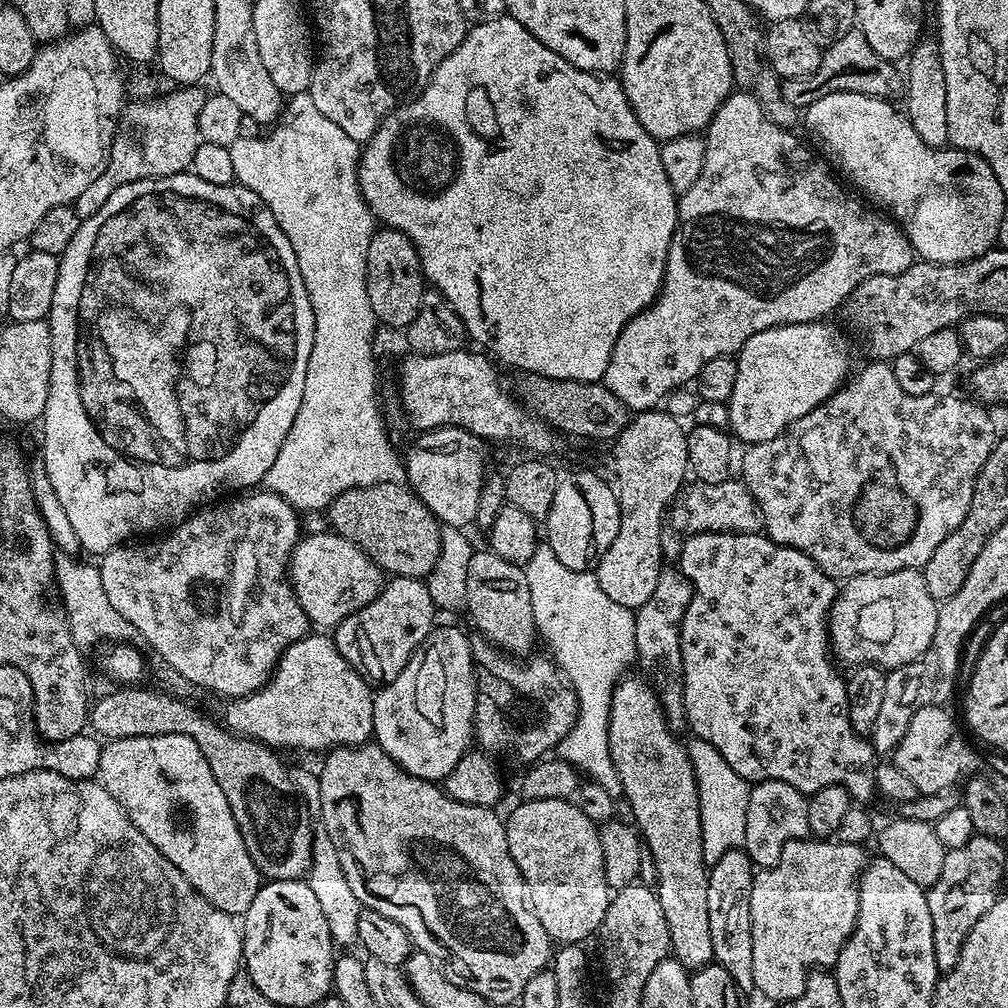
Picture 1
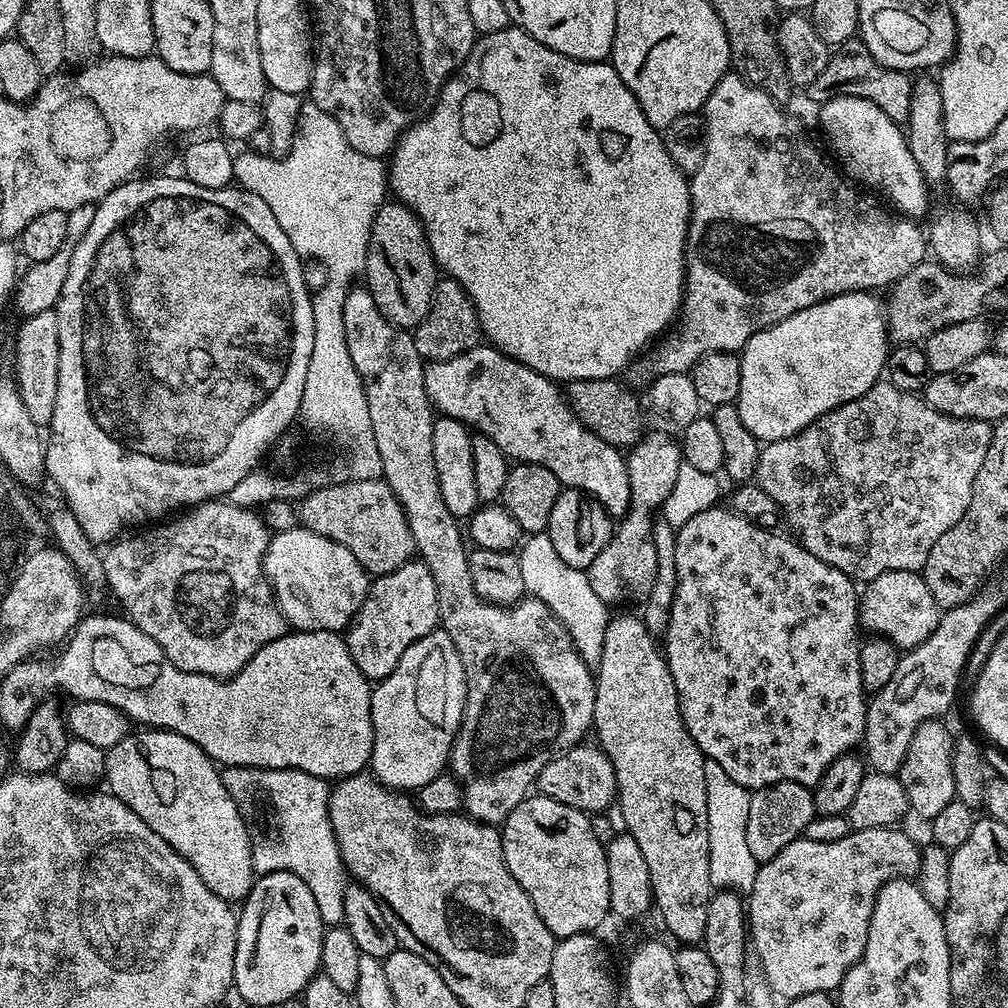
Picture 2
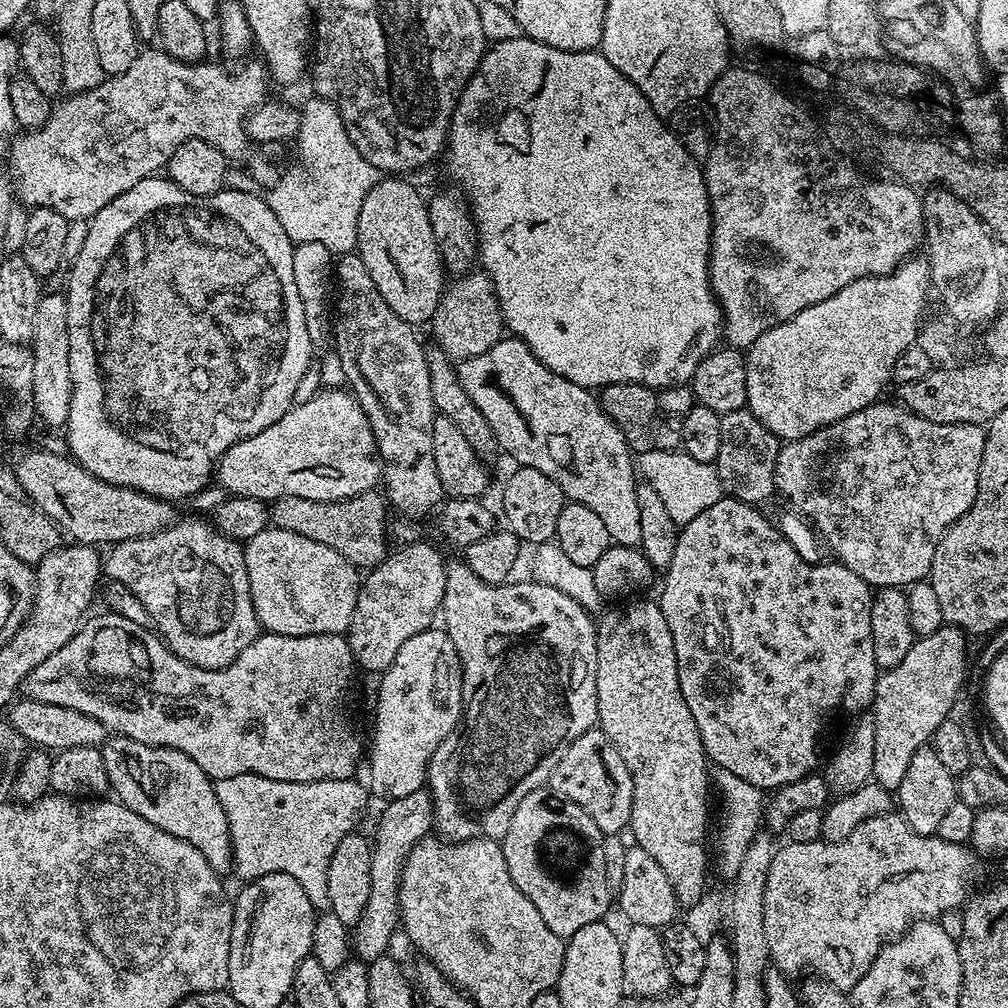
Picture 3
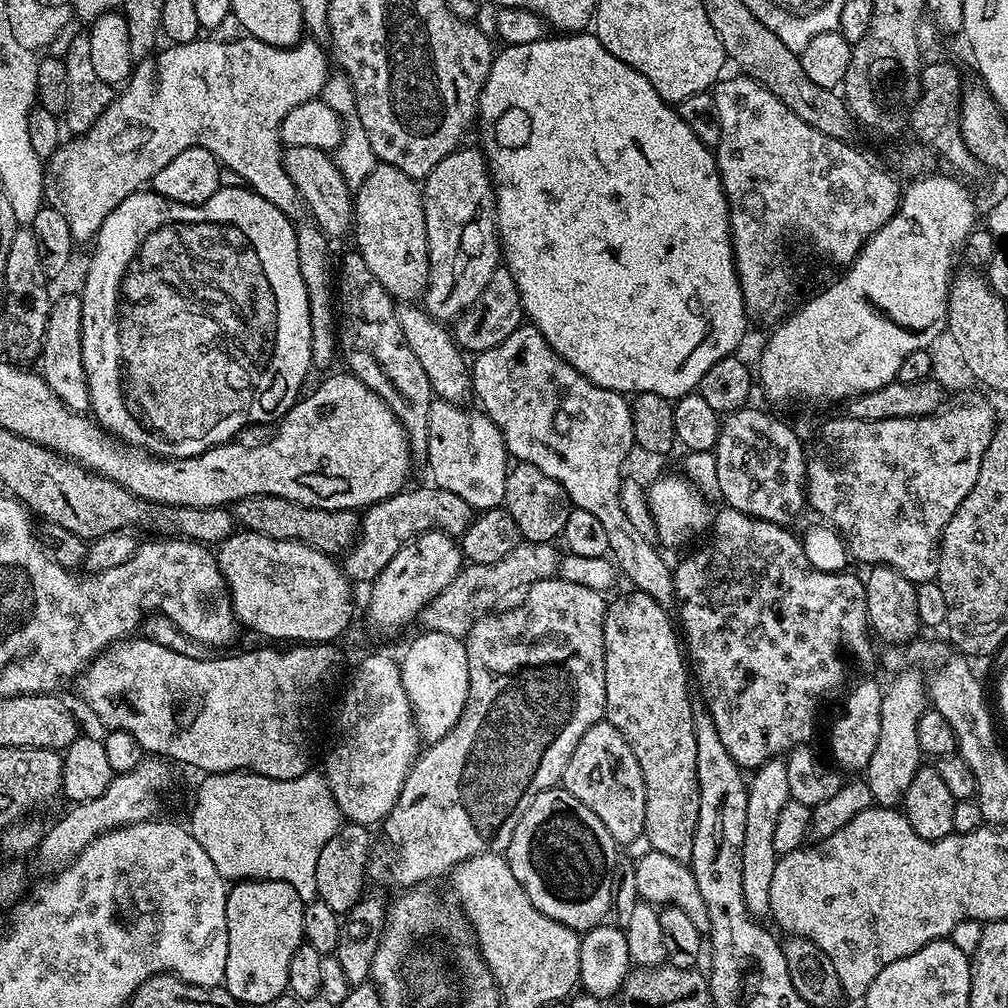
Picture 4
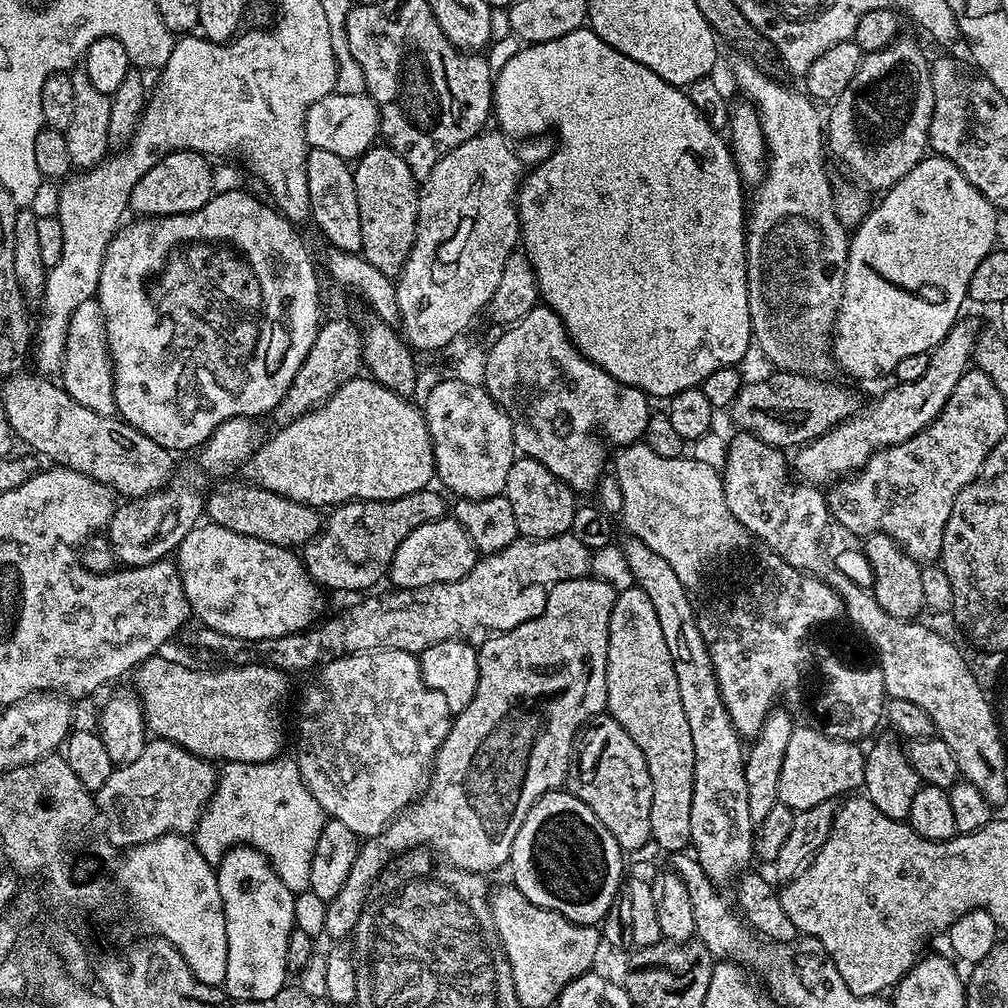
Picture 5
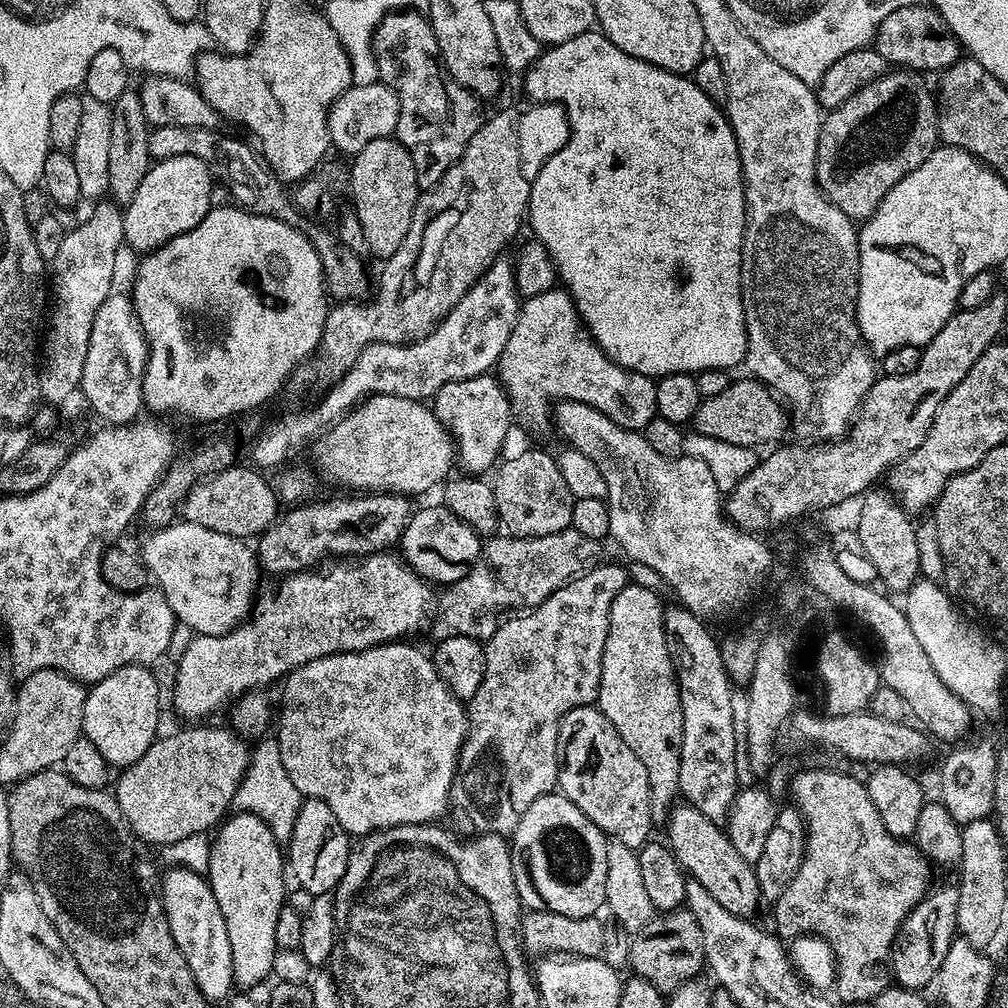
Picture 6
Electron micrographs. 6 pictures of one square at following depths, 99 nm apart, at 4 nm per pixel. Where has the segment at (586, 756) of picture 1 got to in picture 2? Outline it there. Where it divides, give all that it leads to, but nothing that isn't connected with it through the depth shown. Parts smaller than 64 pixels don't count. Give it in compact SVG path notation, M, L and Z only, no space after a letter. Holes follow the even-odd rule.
M547 532L529 535L523 541L518 555L525 593L541 600L558 617L570 634L578 654L589 666L599 665L602 644L606 638L606 628L610 619L610 608L602 598L594 594L588 581L587 571L566 566L566 562L558 558L558 550L554 550L554 542L550 542Z

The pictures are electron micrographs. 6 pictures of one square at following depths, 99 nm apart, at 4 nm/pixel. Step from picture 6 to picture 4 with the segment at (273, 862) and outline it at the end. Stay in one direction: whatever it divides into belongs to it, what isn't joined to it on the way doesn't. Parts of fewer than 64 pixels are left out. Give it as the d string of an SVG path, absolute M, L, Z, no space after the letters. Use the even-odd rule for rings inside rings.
M242 880L233 883L228 890L228 901L226 902L226 930L228 931L228 953L226 954L226 974L224 975L223 987L228 988L227 995L233 1001L241 1000L244 1004L264 1004L271 1005L272 1001L280 996L285 995L288 987L288 971L290 970L290 958L294 958L294 950L298 950L298 946L305 943L303 932L303 912L306 901L298 898L298 894L294 890L294 886L290 886L281 880Z

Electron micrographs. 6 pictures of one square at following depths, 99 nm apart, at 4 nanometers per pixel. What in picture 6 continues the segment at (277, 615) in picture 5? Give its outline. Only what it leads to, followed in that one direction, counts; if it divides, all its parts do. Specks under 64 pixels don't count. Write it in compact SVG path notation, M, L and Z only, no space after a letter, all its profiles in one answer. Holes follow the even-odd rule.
M173 522L147 534L149 536L145 538L144 548L142 547L144 565L148 568L155 587L164 593L166 602L170 602L170 610L183 627L185 624L186 627L193 628L193 633L201 636L221 636L248 618L261 587L262 567L256 559L253 545L247 539L218 534L218 530L187 522Z

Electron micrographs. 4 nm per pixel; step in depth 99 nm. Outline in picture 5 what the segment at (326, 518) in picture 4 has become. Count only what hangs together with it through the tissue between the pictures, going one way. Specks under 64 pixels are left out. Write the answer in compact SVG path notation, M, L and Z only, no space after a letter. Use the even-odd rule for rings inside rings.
M239 483L228 484L217 492L207 493L206 516L211 523L222 526L226 530L234 530L234 534L262 538L262 542L270 542L274 546L293 550L309 544L320 532L321 513L309 504L294 502L282 494L274 494L265 488L257 488L255 484Z

